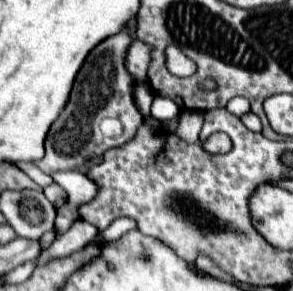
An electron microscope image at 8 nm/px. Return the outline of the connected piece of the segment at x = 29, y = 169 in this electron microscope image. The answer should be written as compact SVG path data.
M21 162L19 164L19 168L37 184L37 186L41 186L41 188L47 188L47 186L51 186L51 184L55 184L55 180L49 176L49 174L45 174L45 172L41 172L35 164L29 164L29 162Z

